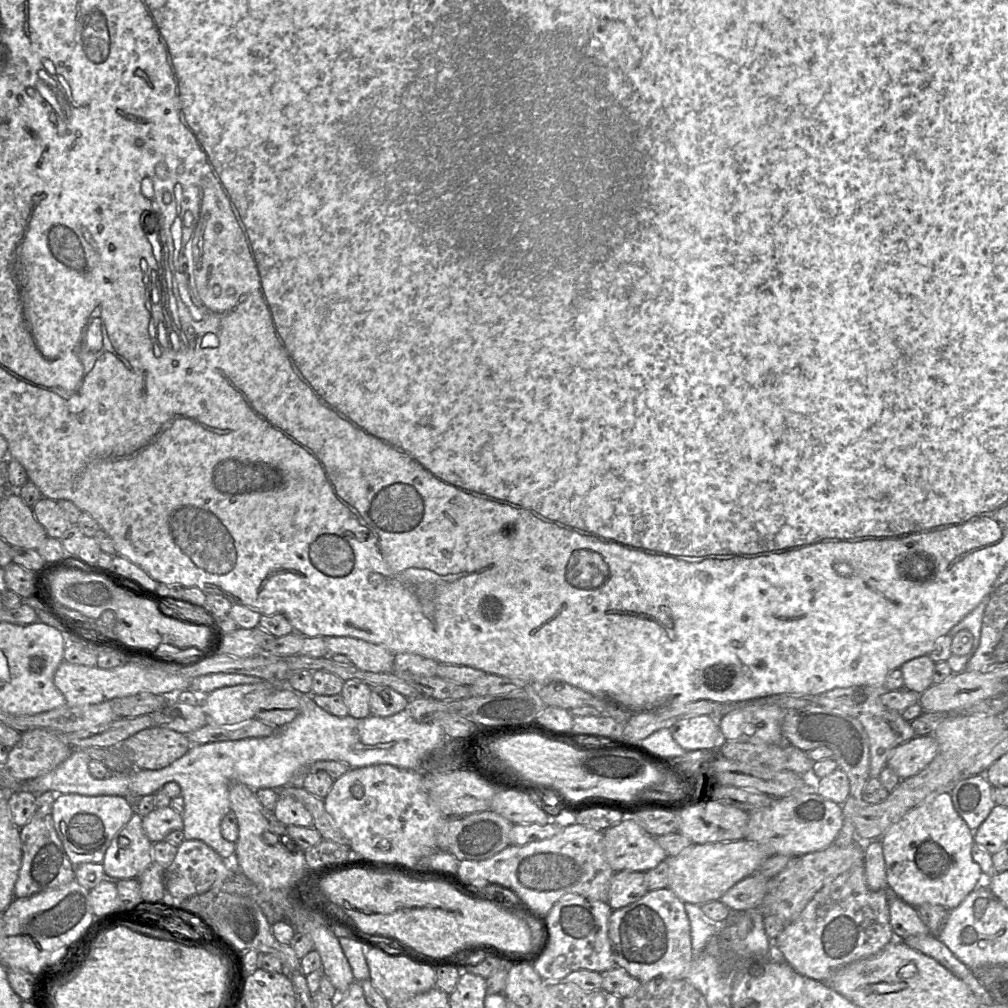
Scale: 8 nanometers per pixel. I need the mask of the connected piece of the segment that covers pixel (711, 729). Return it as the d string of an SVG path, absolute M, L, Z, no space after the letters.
M694 716L684 718L669 728L673 740L686 752L696 750L717 750L726 741L715 717Z

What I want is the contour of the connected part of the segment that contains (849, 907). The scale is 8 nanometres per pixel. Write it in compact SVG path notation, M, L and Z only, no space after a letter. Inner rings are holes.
M864 864L853 865L825 884L808 902L799 917L785 926L777 938L772 940L773 948L777 949L777 956L772 961L784 961L799 974L826 982L837 969L879 953L895 939L889 919L889 893L887 888L871 891L866 884Z

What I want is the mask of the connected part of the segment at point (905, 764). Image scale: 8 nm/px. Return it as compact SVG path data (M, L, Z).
M917 736L898 745L891 752L887 760L887 766L901 780L907 779L916 775L929 765L937 752L938 743L934 736Z

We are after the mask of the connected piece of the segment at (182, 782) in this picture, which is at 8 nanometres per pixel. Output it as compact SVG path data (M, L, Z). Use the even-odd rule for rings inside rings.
M300 693L301 697L301 712L295 717L291 722L277 727L276 731L267 737L260 738L245 738L241 740L233 740L233 741L220 741L206 744L198 744L192 745L189 751L178 758L170 765L160 769L160 770L142 770L133 768L130 772L127 773L110 773L110 774L129 774L129 788L130 788L130 799L139 799L144 795L155 794L158 790L160 790L166 783L168 782L177 782L181 788L181 795L185 802L184 812L182 813L183 818L183 833L185 840L201 840L206 843L208 846L213 848L223 859L231 861L236 853L236 843L226 840L221 833L221 822L224 816L231 811L230 801L229 801L229 787L232 781L239 781L241 783L246 784L253 790L258 790L261 788L272 788L276 790L280 790L284 788L286 785L302 785L302 777L304 778L309 773L310 764L318 761L318 760L334 760L340 761L348 764L351 768L353 767L364 767L364 766L372 766L379 764L390 764L396 766L401 769L406 770L418 770L421 765L424 763L424 760L430 755L431 752L437 750L439 747L443 747L446 742L450 741L442 727L435 722L428 723L420 723L414 720L411 716L410 712L407 709L402 710L401 712L388 716L388 717L378 717L374 715L370 715L366 718L354 718L350 715L346 717L337 717L334 716L321 707L319 707L312 698L311 694Z

